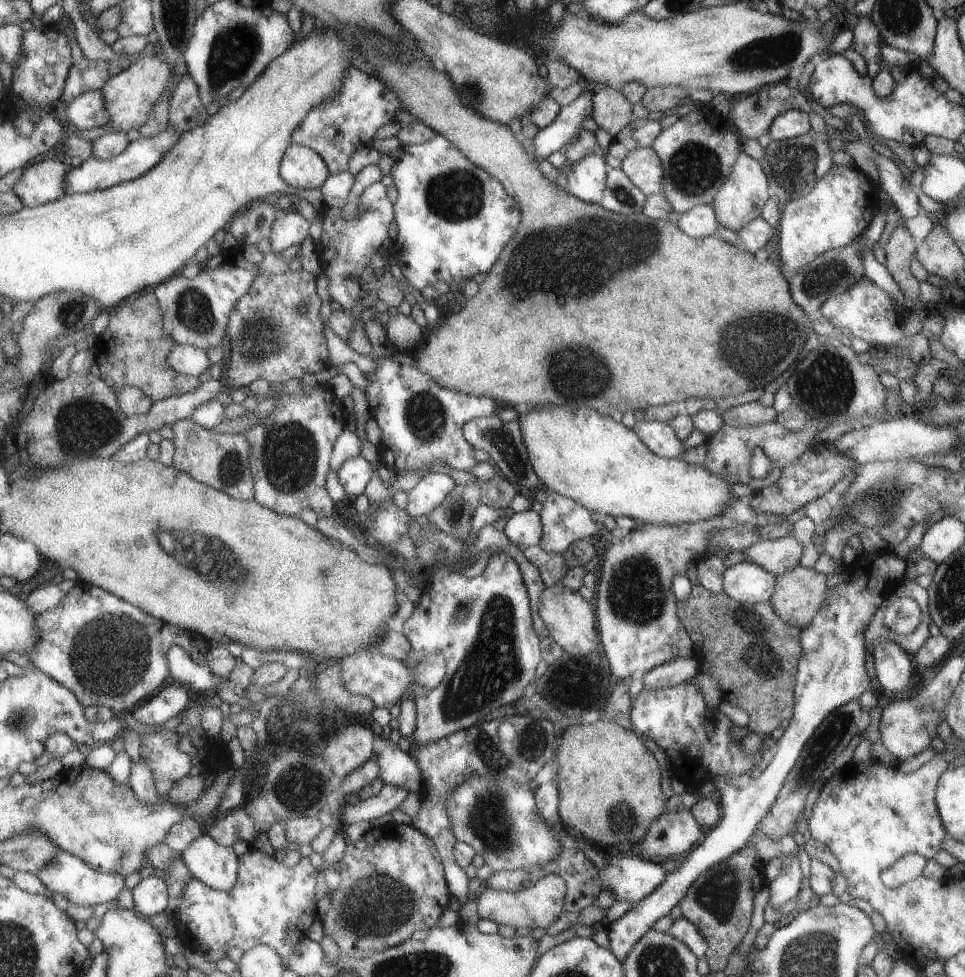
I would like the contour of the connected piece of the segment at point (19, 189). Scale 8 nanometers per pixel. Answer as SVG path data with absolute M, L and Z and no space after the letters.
M53 155L37 159L25 168L25 172L15 185L13 192L23 200L25 207L38 207L47 204L47 202L55 201L67 193L67 174L70 173L70 169L67 164L63 164Z

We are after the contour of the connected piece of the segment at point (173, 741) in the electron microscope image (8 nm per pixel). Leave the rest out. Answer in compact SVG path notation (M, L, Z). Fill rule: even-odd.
M162 725L156 728L159 732L141 736L140 756L153 770L158 793L167 798L177 782L189 777L193 758L177 748L178 737L173 731L166 731Z

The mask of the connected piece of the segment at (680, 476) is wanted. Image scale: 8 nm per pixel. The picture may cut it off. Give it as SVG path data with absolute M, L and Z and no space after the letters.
M526 407L519 409L516 419L526 455L544 490L570 498L590 513L627 516L642 524L679 524L713 518L721 514L732 500L729 483L721 476L707 472L702 465L653 454L643 446L643 441L635 436L633 429L611 420L609 416L601 416L591 408Z

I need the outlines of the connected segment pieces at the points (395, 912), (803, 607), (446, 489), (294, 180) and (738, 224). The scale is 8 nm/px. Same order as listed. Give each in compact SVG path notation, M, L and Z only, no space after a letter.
M392 822L383 826L373 826L369 828L357 842L349 843L345 856L340 861L339 873L341 880L340 885L336 891L332 892L330 896L332 905L330 905L330 909L327 911L325 917L321 919L321 922L324 925L324 934L328 934L333 938L334 942L338 945L339 955L345 956L345 958L365 958L371 956L371 954L400 945L402 942L411 939L411 936L419 930L434 929L437 927L437 924L439 924L439 918L443 916L443 912L447 910L448 902L451 902L452 893L447 882L446 867L439 856L439 850L435 844L435 840L429 838L427 834L419 832L412 824L395 824Z
M797 565L783 574L774 574L773 578L775 578L773 594L768 600L773 612L777 614L777 618L781 622L801 630L803 626L807 626L807 623L813 620L813 615L817 614L817 610L821 608L821 602L828 589L825 586L825 575L817 573L811 567Z
M441 472L426 473L407 492L408 503L406 511L413 519L423 515L428 517L435 508L439 508L445 502L445 498L453 492L456 486L455 480L449 474Z
M293 143L280 166L283 180L296 191L321 188L332 175L323 157L313 148Z
M740 152L725 182L719 187L711 202L717 224L733 231L743 228L753 218L760 216L761 206L768 199L767 189L767 179L759 161Z

